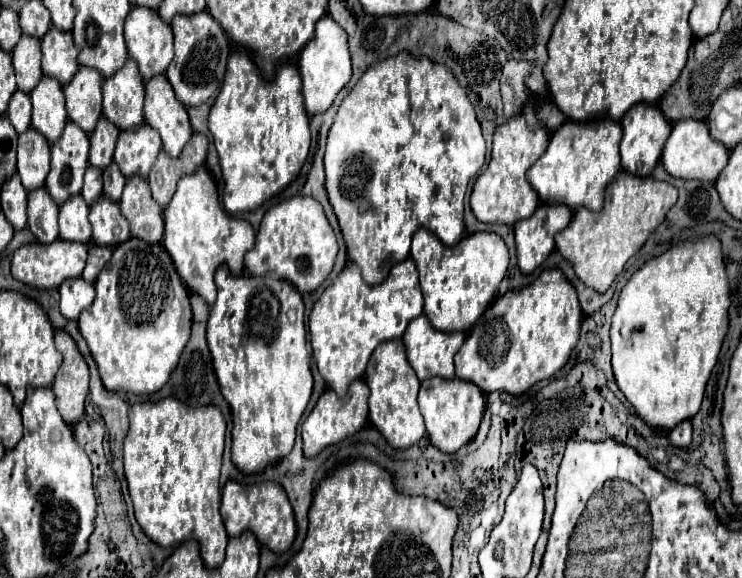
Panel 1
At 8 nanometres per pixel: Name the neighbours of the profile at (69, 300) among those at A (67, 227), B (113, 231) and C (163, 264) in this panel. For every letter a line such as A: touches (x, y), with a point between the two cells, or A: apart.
A: apart
B: apart
C: touches (90, 303)

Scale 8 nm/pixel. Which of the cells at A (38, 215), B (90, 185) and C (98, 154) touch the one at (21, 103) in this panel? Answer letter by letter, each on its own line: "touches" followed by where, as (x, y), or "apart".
A: apart
B: apart
C: apart

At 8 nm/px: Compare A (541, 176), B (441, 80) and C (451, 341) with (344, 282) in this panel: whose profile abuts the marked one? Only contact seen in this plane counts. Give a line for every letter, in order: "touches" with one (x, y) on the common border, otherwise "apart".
A: apart
B: touches (381, 278)
C: touches (409, 324)

